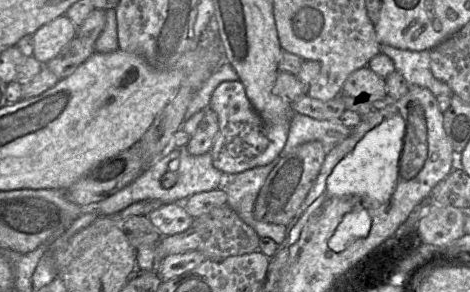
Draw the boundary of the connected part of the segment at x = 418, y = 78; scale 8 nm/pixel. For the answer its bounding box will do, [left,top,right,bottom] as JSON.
[380,44,452,97]

